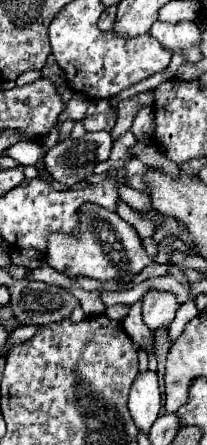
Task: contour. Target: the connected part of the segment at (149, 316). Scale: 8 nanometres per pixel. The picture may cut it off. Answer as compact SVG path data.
M148 292L142 300L142 316L144 324L150 330L158 330L162 326L168 326L174 320L174 314L178 310L176 296L170 292Z

